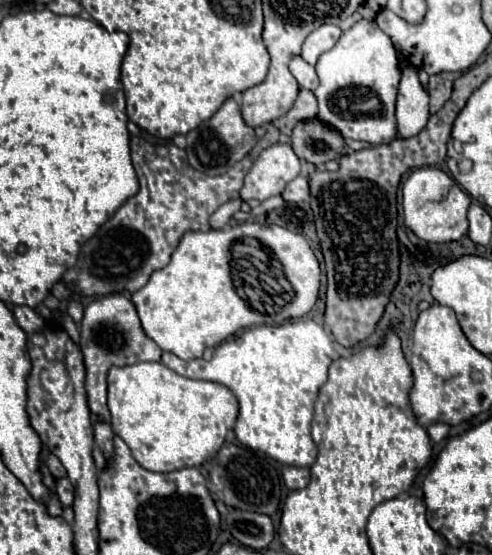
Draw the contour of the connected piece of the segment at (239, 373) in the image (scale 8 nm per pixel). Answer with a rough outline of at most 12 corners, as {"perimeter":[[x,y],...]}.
{"perimeter":[[305,316],[229,334],[161,362],[227,386],[235,436],[311,466],[313,404],[340,357]]}

